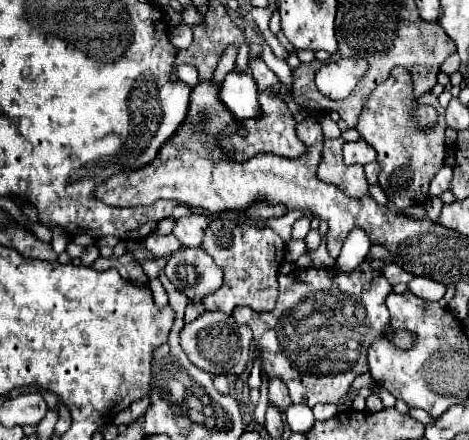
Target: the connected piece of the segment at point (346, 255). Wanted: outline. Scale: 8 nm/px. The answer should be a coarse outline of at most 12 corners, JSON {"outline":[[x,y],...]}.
{"outline":[[358,227],[342,245],[336,267],[352,271],[364,261],[370,239]]}

